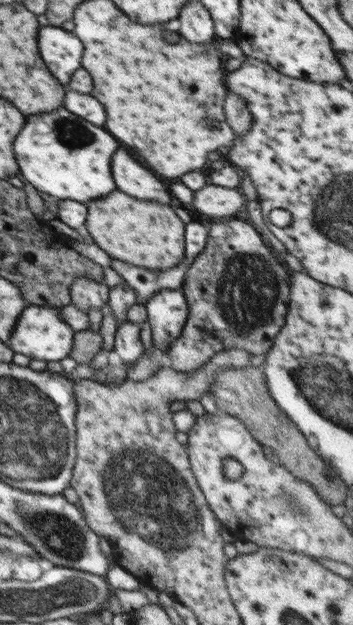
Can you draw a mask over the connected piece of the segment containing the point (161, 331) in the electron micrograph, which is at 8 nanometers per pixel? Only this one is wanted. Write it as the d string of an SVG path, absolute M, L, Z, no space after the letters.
M161 289L145 303L148 312L148 323L152 329L153 345L168 352L171 343L180 338L183 327L189 316L189 303L181 289Z

